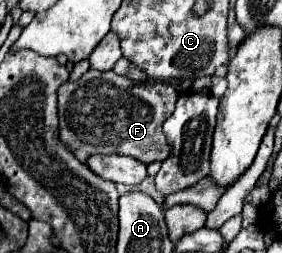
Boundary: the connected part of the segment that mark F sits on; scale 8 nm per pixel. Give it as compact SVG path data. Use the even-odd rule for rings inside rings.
M89 70L77 82L65 82L59 90L59 136L67 148L81 160L93 154L127 154L145 164L163 160L169 154L169 144L161 130L165 118L173 114L177 92L171 84L131 82L117 76L113 70Z

